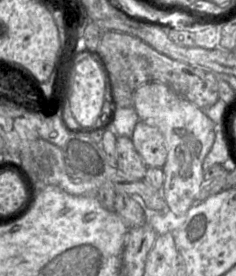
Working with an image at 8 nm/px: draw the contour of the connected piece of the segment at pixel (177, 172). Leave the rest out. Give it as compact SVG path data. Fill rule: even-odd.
M159 82L140 85L133 94L133 107L141 121L156 127L164 137L167 157L162 167L163 198L173 214L185 216L197 202L205 180L203 161L215 141L215 124L204 110Z

